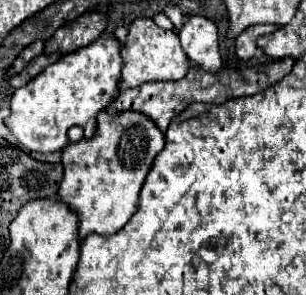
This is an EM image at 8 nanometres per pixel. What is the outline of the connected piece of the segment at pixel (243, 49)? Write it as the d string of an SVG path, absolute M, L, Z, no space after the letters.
M261 24L261 26L249 26L247 30L243 30L237 38L235 38L235 54L241 58L241 60L249 60L253 54L255 54L255 40L263 34L269 34L277 30L277 26L273 24Z

